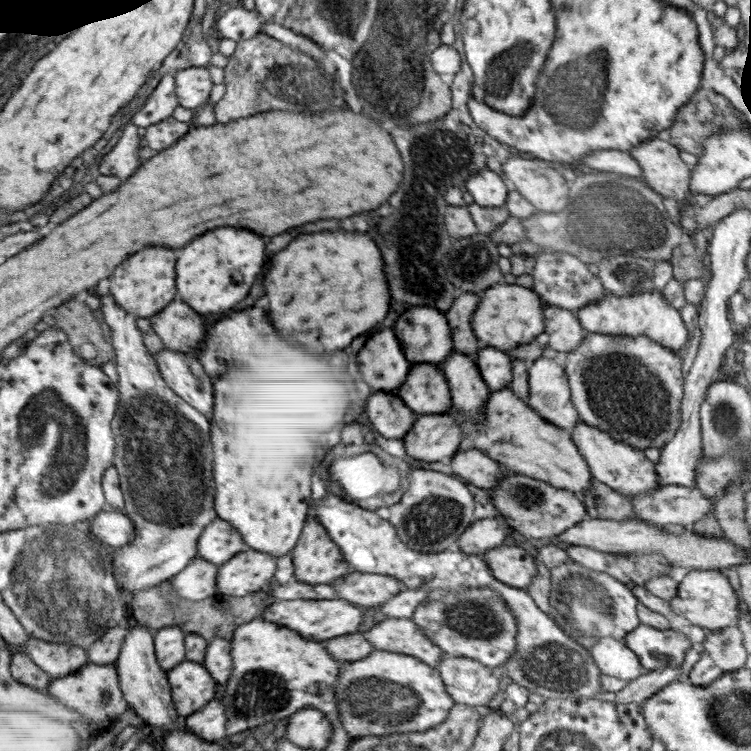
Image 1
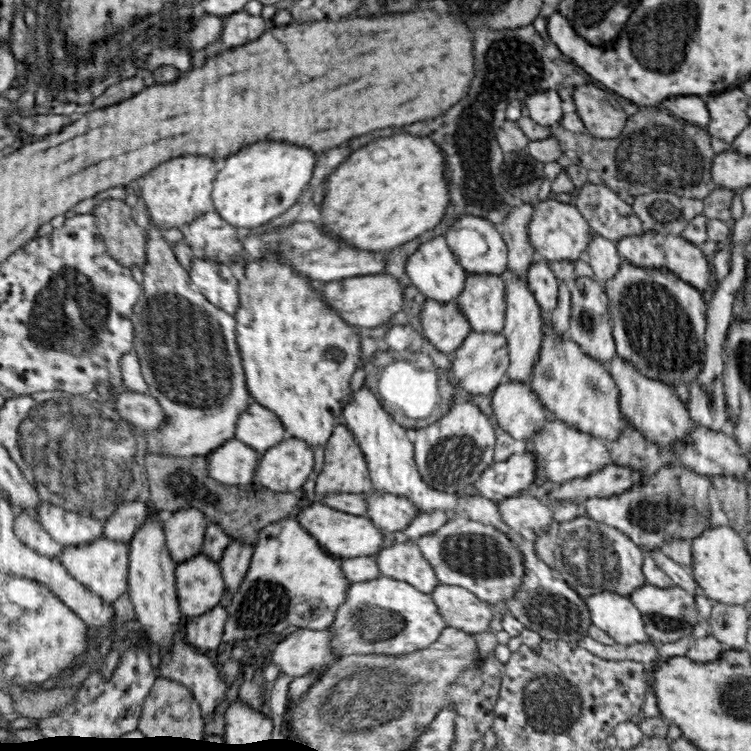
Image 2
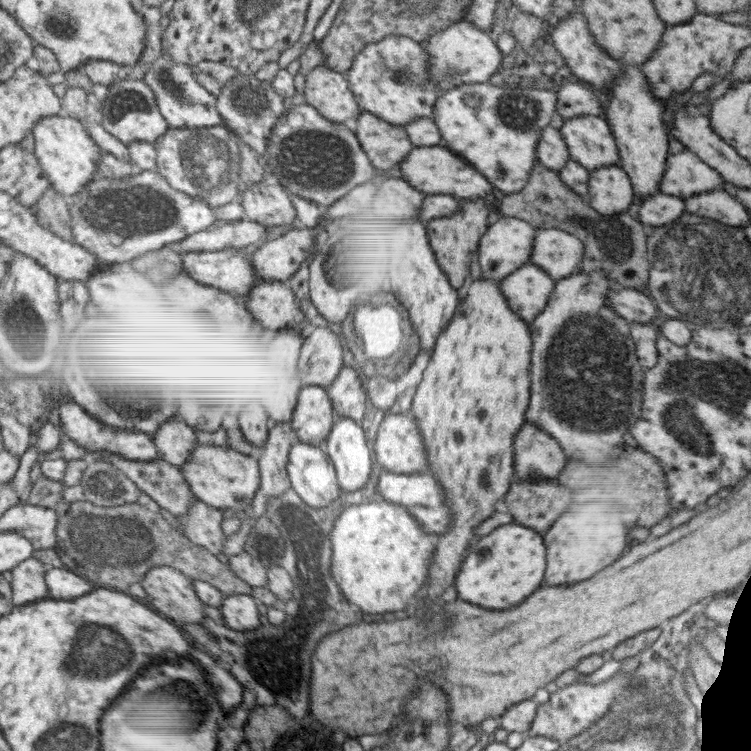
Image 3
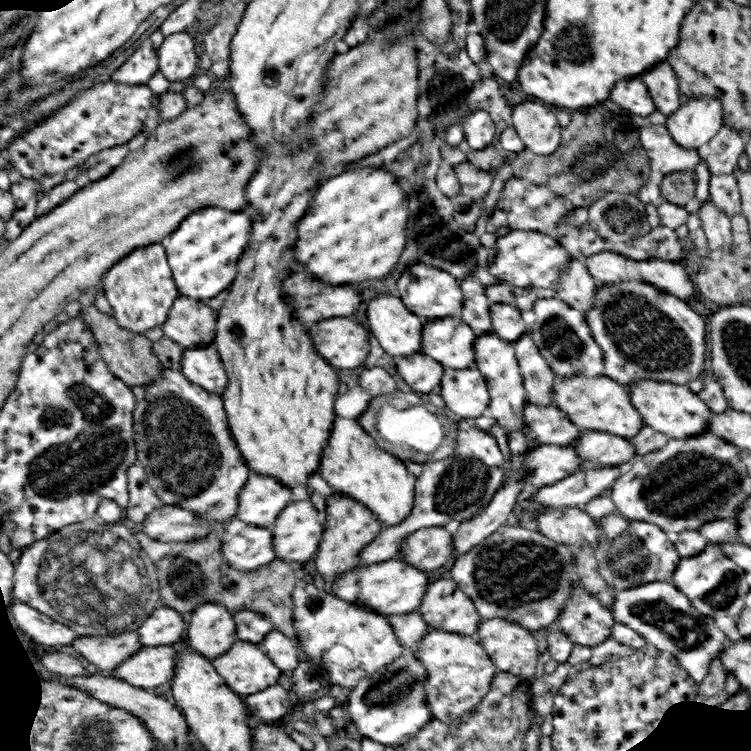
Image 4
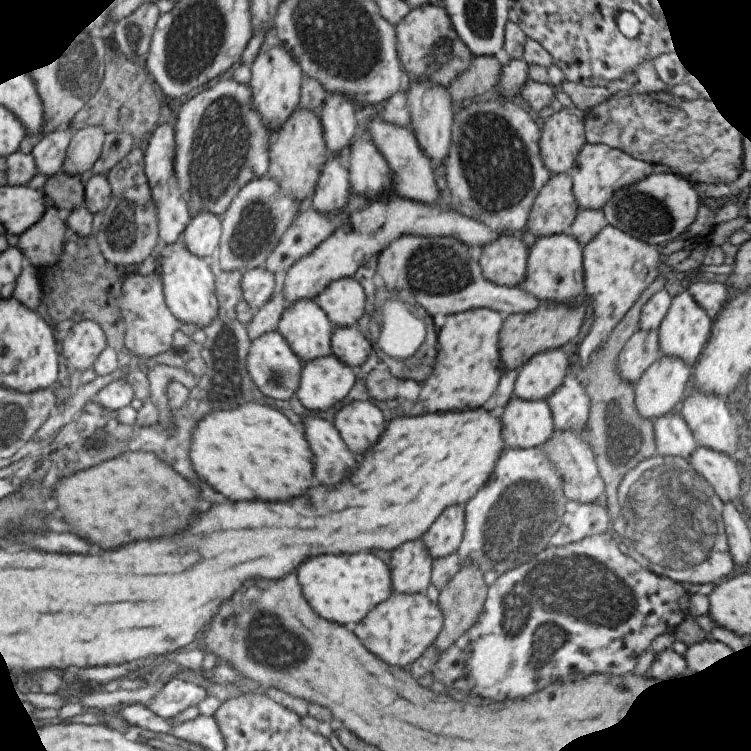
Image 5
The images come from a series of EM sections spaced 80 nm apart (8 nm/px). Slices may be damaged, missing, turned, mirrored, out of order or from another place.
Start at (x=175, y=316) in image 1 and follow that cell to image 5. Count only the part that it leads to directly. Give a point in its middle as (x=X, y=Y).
(x=410, y=565)

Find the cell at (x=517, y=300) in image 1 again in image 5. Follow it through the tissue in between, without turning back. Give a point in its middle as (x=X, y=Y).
(x=189, y=282)

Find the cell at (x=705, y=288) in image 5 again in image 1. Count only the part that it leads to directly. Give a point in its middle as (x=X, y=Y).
(x=210, y=722)

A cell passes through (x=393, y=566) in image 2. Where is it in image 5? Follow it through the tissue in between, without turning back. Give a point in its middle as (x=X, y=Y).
(x=554, y=210)

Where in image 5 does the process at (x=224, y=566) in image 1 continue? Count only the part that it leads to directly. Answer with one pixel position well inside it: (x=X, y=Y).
(x=543, y=375)

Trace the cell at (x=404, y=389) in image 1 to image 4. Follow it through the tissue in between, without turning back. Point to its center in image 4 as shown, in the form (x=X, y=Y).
(x=450, y=343)

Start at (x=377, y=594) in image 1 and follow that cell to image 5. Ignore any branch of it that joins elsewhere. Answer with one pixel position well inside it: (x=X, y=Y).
(x=505, y=260)

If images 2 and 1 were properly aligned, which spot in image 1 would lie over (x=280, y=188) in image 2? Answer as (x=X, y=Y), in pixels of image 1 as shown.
(x=236, y=273)

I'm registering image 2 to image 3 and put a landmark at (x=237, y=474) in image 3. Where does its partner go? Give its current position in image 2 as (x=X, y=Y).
(x=555, y=239)

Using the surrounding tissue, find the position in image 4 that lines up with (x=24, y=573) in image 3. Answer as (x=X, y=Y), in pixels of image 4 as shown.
(x=665, y=98)

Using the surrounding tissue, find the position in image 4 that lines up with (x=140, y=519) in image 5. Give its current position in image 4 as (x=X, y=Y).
(x=355, y=96)

